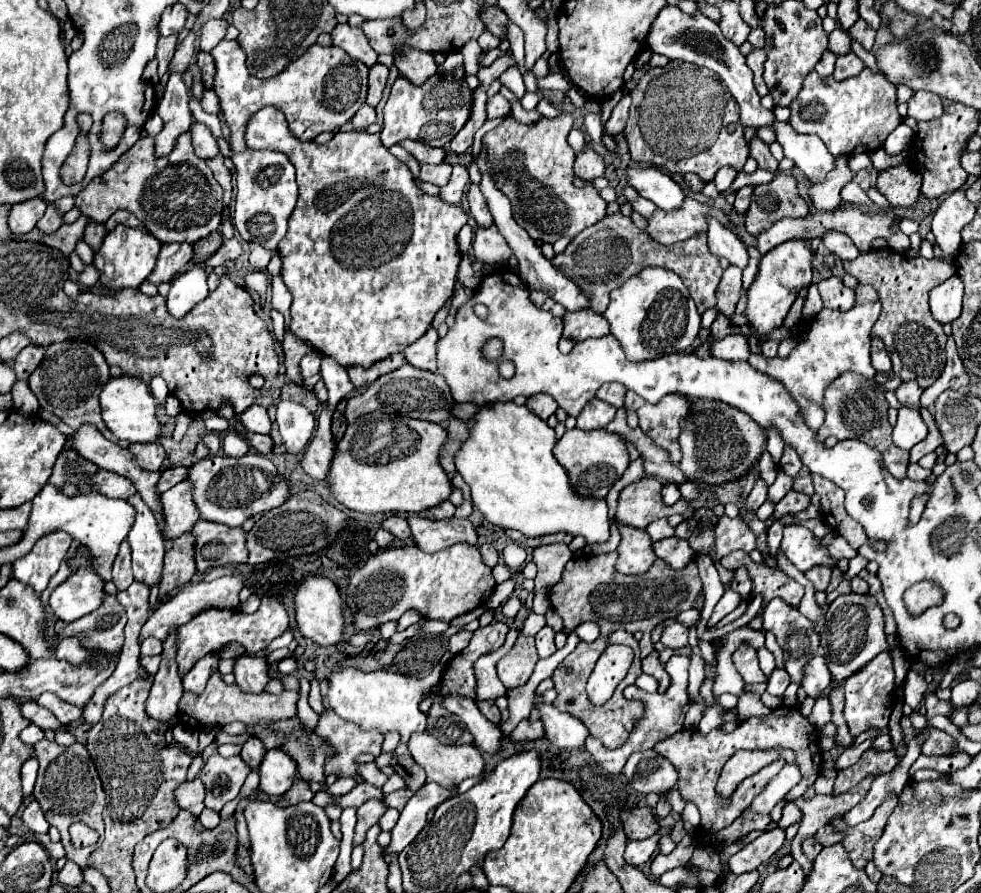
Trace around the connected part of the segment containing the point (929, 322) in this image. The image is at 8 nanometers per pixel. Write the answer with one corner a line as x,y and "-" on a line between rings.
891,248
871,250
859,254
853,262
843,262
845,272
855,276
861,284
869,284
877,290
883,304
877,322
873,324
871,338
881,338
887,354
893,362
893,374
903,382
925,380
925,388
931,386
945,366
945,332
943,326
931,316
929,292
955,274
955,266
941,260
909,258
907,254
893,252

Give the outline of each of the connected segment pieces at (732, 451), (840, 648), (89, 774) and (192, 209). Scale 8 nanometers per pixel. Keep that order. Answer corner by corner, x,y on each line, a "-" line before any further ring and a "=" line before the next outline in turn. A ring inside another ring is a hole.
693,400
691,416
683,420
685,432
679,436
683,458
679,468
687,478
701,484
723,484
741,478
759,460
765,450
765,430
757,426
747,414
721,402
=
843,594
839,598
835,598
825,612
825,628
821,634
821,646
825,646
827,652
827,666
833,674
833,684
845,680
847,676
855,674
855,670
863,668
867,662
871,662
879,652
891,652
893,656
893,666
895,666
895,690
901,688
907,670
911,666
911,658
903,648
895,648
891,650
885,642
885,632
883,632
883,612
877,604
877,600
869,594
869,602
867,602
867,594
-
869,616
869,626
865,626
865,620
=
41,740
35,746
35,756
39,760
39,778
35,782
35,800
41,804
45,818
51,826
55,826
61,832
61,844
65,848
65,856
67,860
73,860
81,870
87,868
87,858
89,858
89,848
83,850
75,850
69,842
69,826
73,822
83,822
91,828
95,828
99,834
103,834
103,808
105,808
105,792
103,792
103,784
99,780
99,774
95,770
95,764
91,762
87,748
83,744
73,744
69,748
59,746
55,742
49,740
-
57,758
57,780
49,780
49,762
=
185,132
177,138
171,154
163,158
155,158
147,138
141,138
119,158
115,166
111,166
111,170
99,178
93,178
91,184
75,196
75,204
85,216
99,224
105,224
115,210
125,208
143,220
147,230
163,244
185,240
193,244
201,236
207,236
219,228
223,212
223,188
213,178
213,172
205,160
197,158
191,146
191,134

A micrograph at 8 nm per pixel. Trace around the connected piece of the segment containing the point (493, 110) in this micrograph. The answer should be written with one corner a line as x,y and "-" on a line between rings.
491,96
487,100
487,118
489,120
495,120
495,118
503,118
511,112
511,104
503,98
503,96

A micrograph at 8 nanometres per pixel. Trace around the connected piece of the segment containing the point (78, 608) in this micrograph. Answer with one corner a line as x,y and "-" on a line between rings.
79,568
49,598
49,608
65,624
97,610
103,602
105,582
91,568

